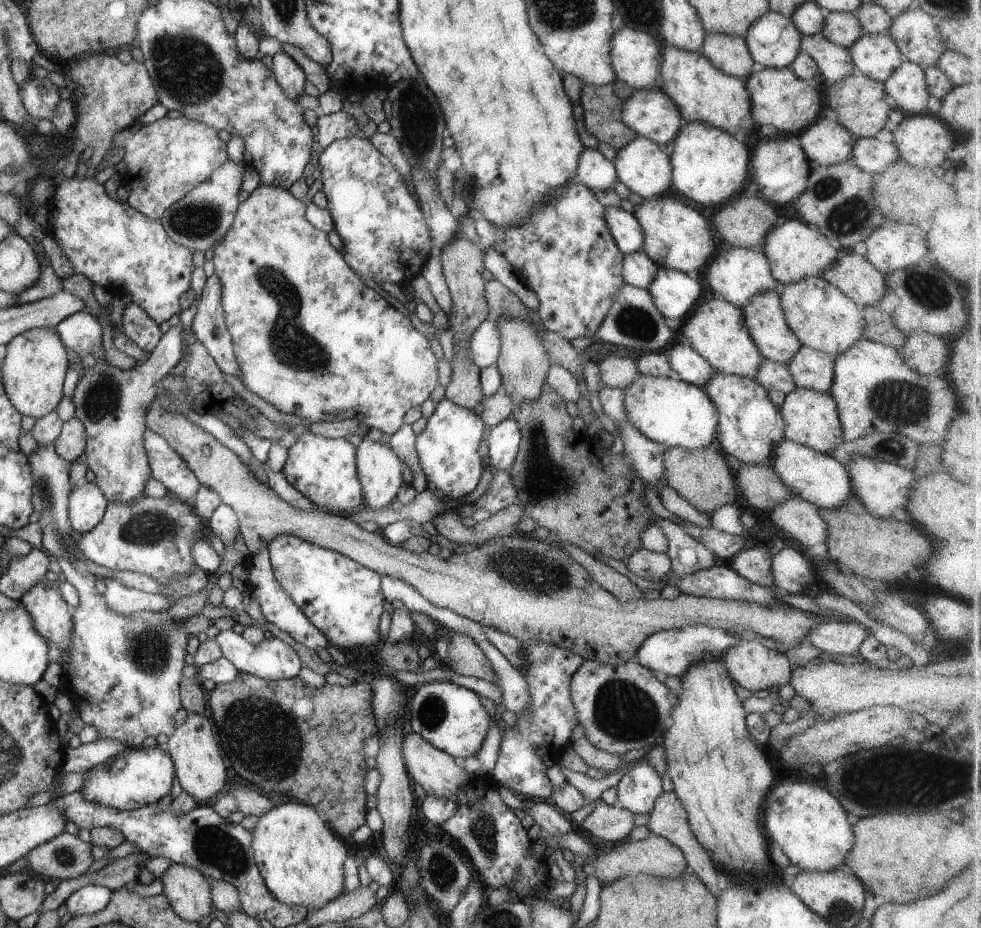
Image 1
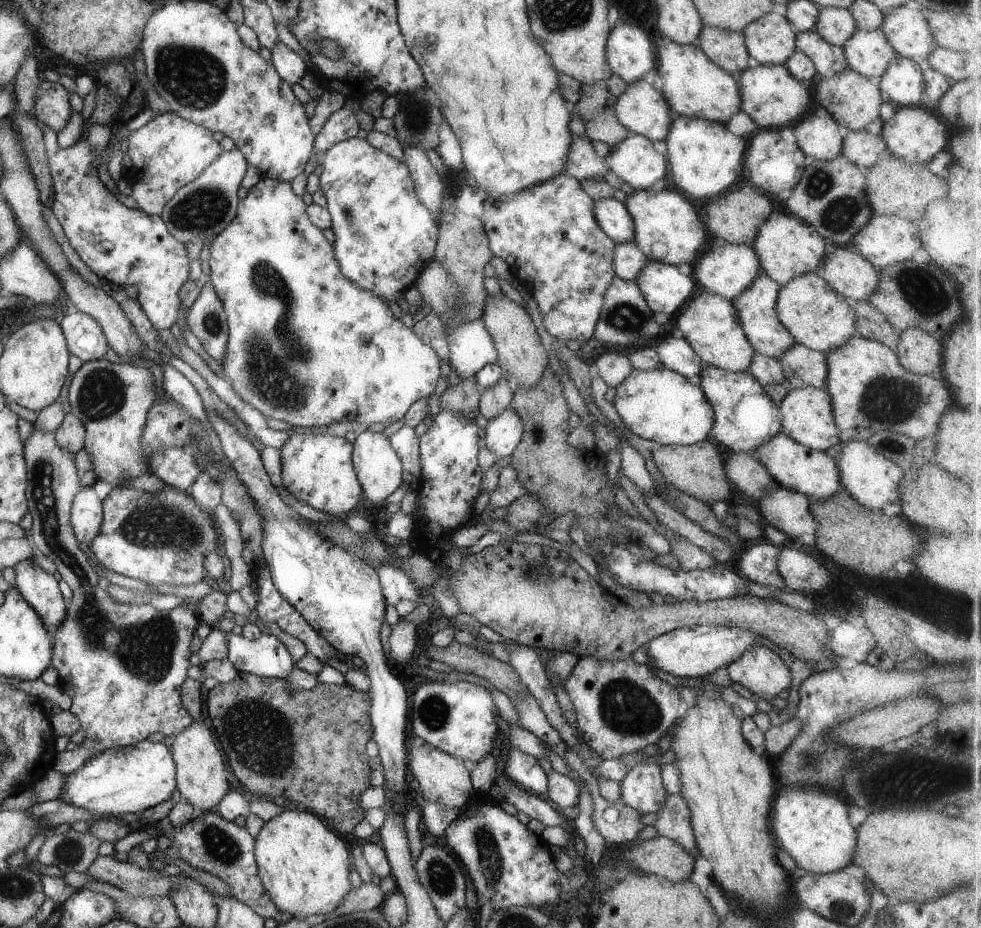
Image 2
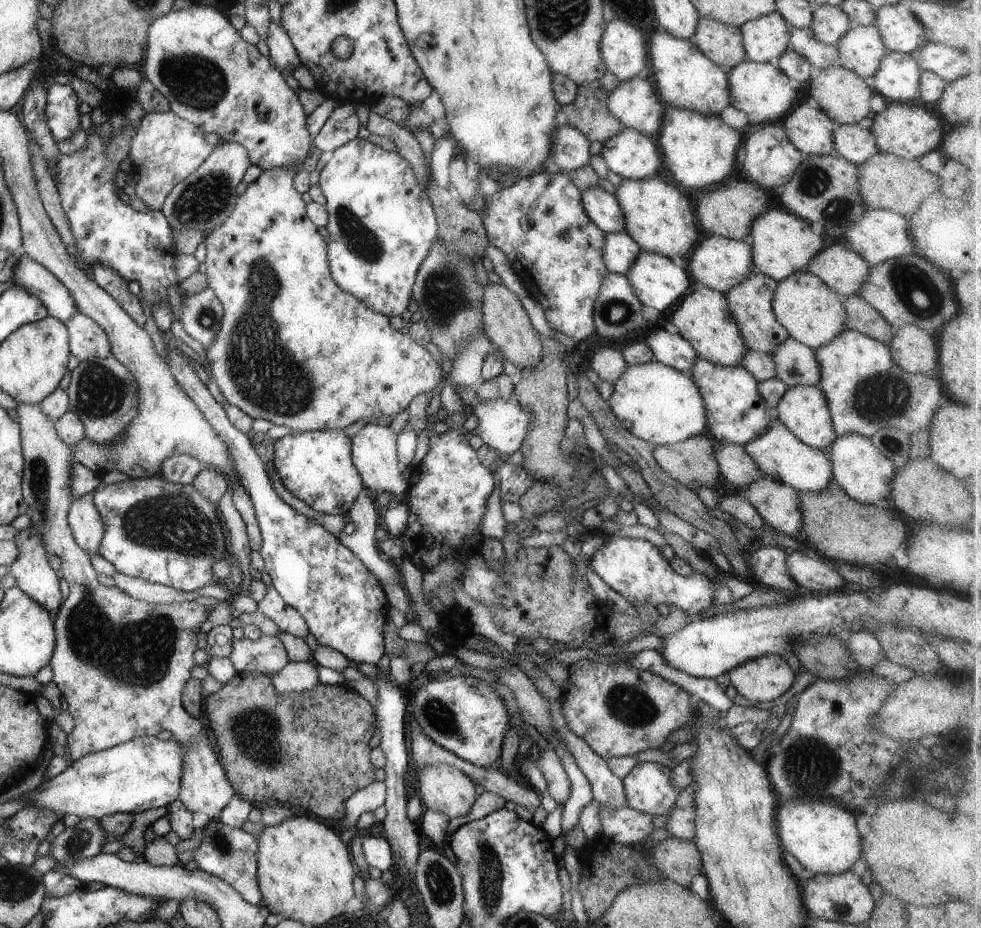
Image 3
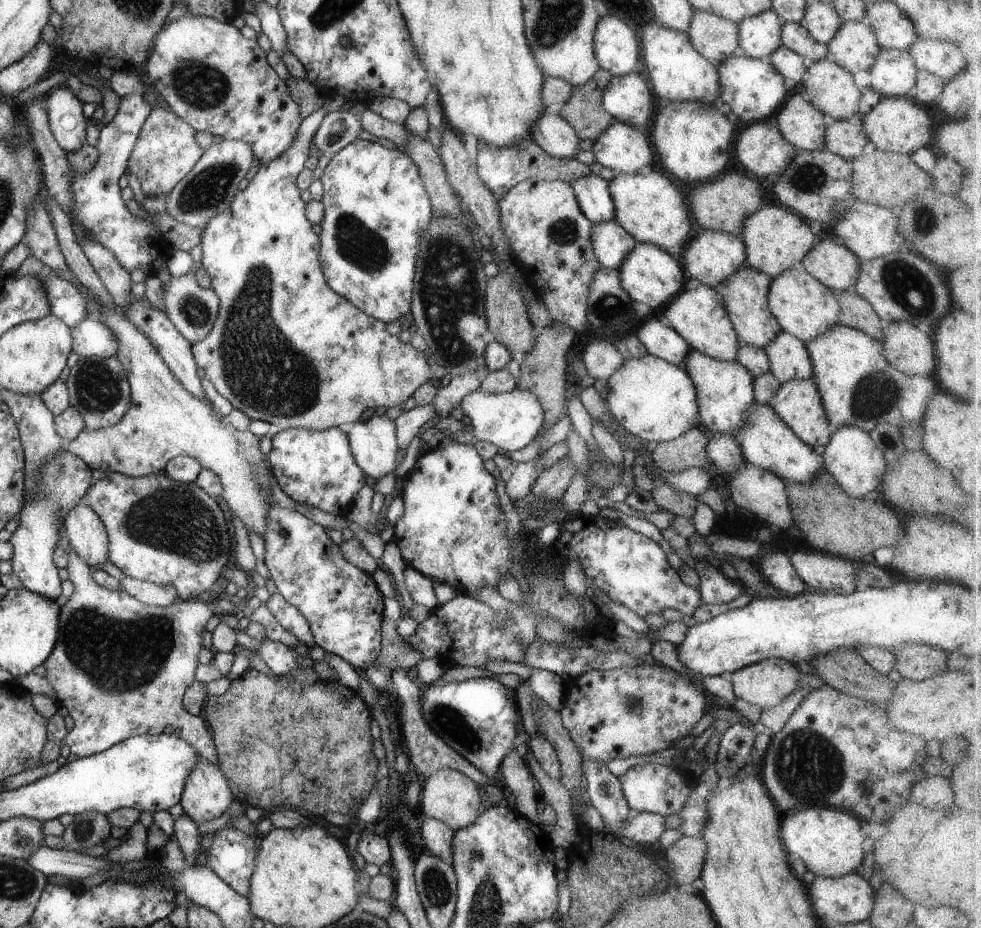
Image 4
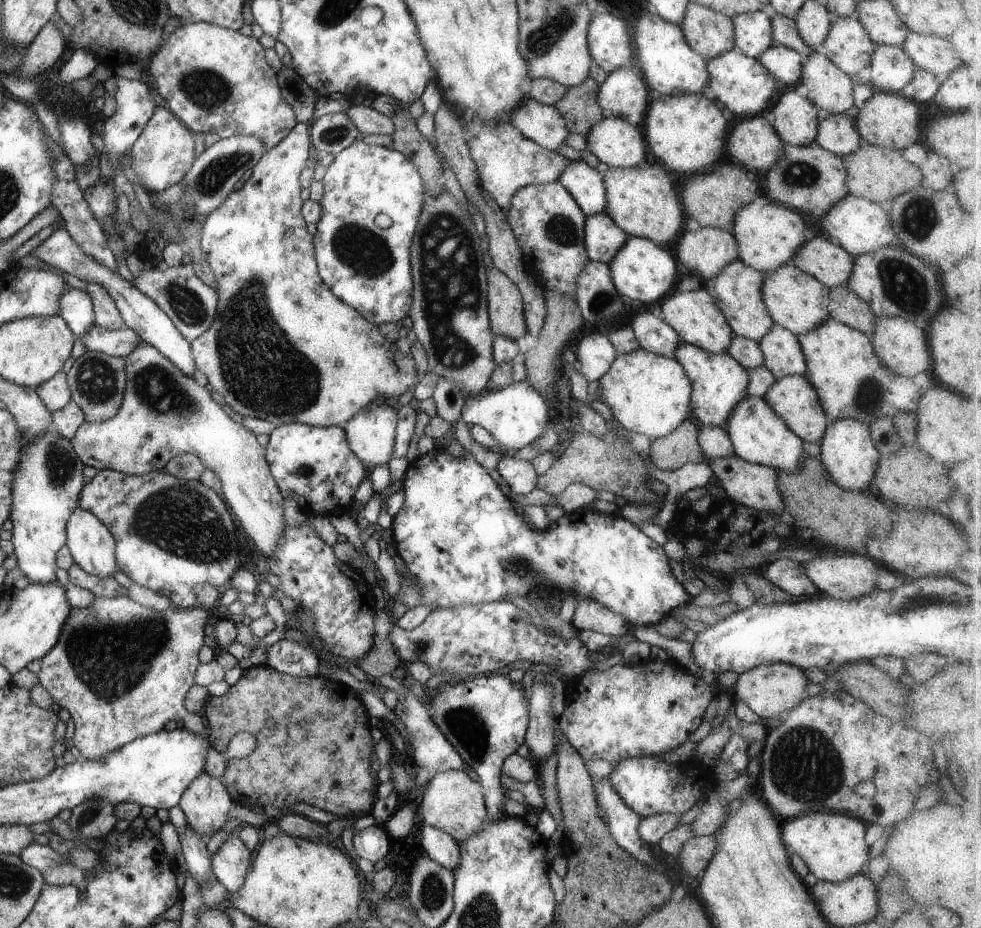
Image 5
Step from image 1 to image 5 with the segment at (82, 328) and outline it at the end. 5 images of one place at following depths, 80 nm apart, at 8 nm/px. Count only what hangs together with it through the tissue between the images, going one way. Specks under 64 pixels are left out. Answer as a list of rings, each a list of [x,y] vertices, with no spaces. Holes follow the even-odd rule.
[[[96,324],[92,325],[81,339],[88,351],[102,351],[124,359],[141,342],[141,336],[130,327],[111,331]]]

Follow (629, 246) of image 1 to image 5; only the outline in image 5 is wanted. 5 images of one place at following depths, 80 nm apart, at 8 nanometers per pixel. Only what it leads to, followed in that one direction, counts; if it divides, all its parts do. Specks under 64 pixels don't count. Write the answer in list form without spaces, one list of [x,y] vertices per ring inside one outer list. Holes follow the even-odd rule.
[[[570,160],[556,181],[562,183],[587,217],[605,212],[607,194],[603,176],[586,161]]]

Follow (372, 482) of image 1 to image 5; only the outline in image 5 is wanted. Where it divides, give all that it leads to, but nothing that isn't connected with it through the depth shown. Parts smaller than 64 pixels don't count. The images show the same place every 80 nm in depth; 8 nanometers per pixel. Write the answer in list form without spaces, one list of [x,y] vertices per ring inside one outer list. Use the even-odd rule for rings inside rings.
[[[369,404],[359,410],[349,421],[342,424],[350,448],[359,456],[364,466],[370,472],[374,466],[387,465],[395,449],[397,433],[397,410],[386,404]]]

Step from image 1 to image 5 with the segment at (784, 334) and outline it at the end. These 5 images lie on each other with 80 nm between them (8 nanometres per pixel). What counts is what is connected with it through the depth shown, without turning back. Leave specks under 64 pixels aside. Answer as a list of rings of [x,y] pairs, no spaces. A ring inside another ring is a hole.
[[[740,259],[729,262],[717,275],[709,278],[705,289],[712,295],[728,326],[739,337],[759,340],[775,325],[770,318],[761,293],[765,273],[746,266]]]

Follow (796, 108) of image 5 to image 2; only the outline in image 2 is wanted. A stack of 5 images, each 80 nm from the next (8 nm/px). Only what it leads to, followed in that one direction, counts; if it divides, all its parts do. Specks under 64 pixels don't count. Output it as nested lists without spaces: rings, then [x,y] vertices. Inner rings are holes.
[[[813,111],[792,126],[797,145],[809,160],[830,160],[836,158],[843,147],[848,132],[830,115],[817,116]]]

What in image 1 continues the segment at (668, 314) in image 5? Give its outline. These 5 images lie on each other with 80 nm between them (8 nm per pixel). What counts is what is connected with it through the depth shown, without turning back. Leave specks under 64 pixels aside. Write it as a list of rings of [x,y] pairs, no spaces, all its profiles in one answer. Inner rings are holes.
[[[717,296],[706,298],[685,318],[682,334],[686,340],[690,340],[690,347],[704,360],[708,360],[716,371],[742,378],[756,378],[756,372],[762,366],[760,362],[764,360],[764,356],[748,332],[744,312],[740,307],[720,300]]]

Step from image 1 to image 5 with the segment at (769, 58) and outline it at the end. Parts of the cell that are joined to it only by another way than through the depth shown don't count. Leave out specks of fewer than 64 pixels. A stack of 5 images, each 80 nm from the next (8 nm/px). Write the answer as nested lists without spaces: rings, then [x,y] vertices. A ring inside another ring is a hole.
[[[761,11],[732,16],[736,48],[746,56],[758,58],[773,42],[771,18]]]

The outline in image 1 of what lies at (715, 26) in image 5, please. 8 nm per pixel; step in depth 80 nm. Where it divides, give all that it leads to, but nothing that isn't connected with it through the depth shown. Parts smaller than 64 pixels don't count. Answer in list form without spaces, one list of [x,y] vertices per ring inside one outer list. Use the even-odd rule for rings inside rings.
[[[707,33],[699,52],[724,74],[743,81],[753,74],[754,60],[748,51],[745,38]]]

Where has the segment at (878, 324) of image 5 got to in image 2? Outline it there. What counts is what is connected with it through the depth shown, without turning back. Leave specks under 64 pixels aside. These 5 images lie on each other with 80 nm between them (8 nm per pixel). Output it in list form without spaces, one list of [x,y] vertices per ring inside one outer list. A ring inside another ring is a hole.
[[[916,327],[903,330],[895,353],[899,363],[914,374],[939,374],[943,359],[941,341],[925,330]]]

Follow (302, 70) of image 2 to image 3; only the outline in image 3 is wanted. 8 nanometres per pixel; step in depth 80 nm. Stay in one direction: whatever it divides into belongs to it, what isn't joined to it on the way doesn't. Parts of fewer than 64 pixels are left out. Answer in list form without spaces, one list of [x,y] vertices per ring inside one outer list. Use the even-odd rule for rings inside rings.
[[[270,21],[265,39],[270,49],[270,60],[272,58],[282,70],[287,70],[288,73],[293,74],[293,70],[301,64],[300,57],[283,26]]]

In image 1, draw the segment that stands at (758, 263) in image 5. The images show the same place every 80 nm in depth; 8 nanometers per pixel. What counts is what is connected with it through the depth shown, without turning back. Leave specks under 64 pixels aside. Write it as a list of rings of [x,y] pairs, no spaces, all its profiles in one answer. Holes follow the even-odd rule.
[[[781,220],[764,238],[764,255],[768,258],[772,276],[782,286],[796,284],[804,278],[822,277],[824,268],[834,264],[843,253],[837,245],[826,239],[817,226],[805,224],[801,220]]]

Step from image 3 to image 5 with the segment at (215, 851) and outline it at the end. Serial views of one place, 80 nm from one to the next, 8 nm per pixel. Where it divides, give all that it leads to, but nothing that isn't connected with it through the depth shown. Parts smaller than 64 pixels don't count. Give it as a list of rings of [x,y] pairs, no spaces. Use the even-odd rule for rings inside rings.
[[[235,830],[233,836],[223,842],[213,854],[211,863],[215,878],[231,893],[238,890],[247,877],[248,870],[252,866],[252,853]]]

